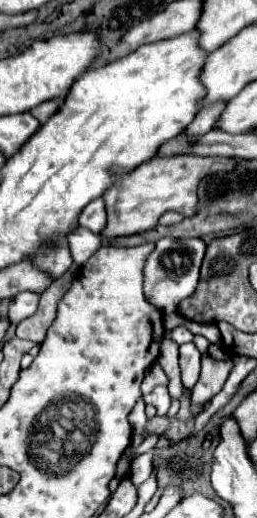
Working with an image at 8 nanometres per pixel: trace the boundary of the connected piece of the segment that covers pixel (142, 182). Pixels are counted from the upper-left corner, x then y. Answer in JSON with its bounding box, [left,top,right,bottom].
[101,155,237,243]

